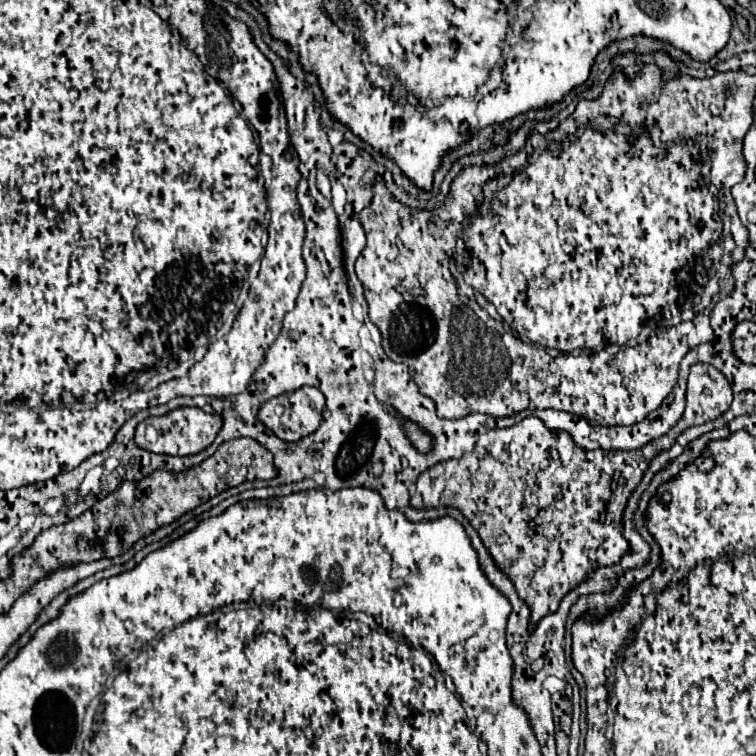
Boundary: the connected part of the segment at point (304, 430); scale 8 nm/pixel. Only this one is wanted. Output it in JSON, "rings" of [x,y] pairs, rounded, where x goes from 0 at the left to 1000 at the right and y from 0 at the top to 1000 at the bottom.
{"rings":[[[411,511],[351,532],[340,553],[372,582],[393,585],[414,574],[427,556],[430,524]]]}

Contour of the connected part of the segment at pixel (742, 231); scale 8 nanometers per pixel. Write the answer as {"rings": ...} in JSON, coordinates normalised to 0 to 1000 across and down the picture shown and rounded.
{"rings":[[[960,275],[959,280],[967,288],[966,298],[966,310],[972,319],[972,329],[970,331],[970,343],[971,345],[980,345],[985,336],[985,328],[991,323],[991,313],[988,303],[983,299],[975,280],[966,279],[964,275]]]}

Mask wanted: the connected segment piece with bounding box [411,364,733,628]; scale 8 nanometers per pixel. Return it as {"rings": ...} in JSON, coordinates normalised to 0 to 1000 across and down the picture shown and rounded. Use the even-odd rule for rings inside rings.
{"rings":[[[917,481],[909,503],[909,537],[901,556],[880,577],[853,587],[840,598],[824,598],[824,611],[813,608],[813,598],[771,598],[769,593],[761,593],[761,586],[750,571],[729,571],[713,553],[700,550],[681,563],[639,574],[623,603],[607,608],[599,606],[560,624],[552,635],[552,651],[544,656],[544,669],[578,672],[589,667],[607,672],[626,693],[660,751],[671,757],[671,762],[676,762],[687,791],[702,799],[702,831],[708,831],[708,825],[721,812],[729,812],[739,804],[742,791],[761,772],[774,767],[784,749],[816,746],[819,738],[832,730],[832,717],[821,706],[821,680],[832,659],[829,653],[840,646],[840,640],[845,640],[848,627],[856,622],[861,606],[877,593],[888,593],[893,579],[911,563],[951,553],[956,545],[962,545],[967,529],[967,511],[946,484]],[[780,687],[787,693],[779,693]]]}

